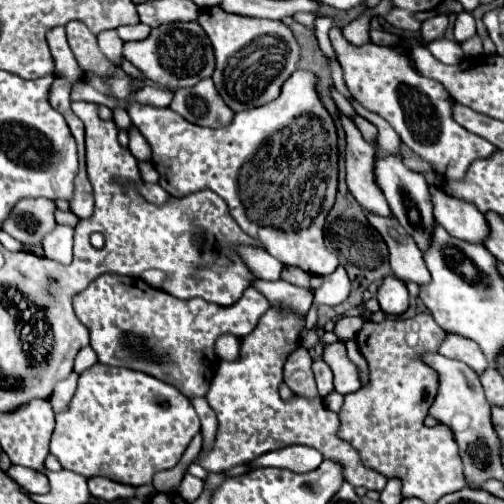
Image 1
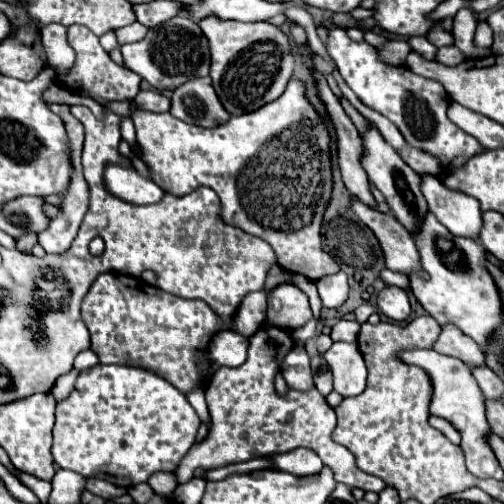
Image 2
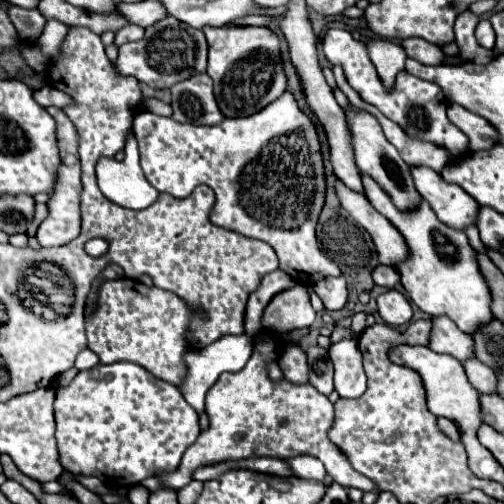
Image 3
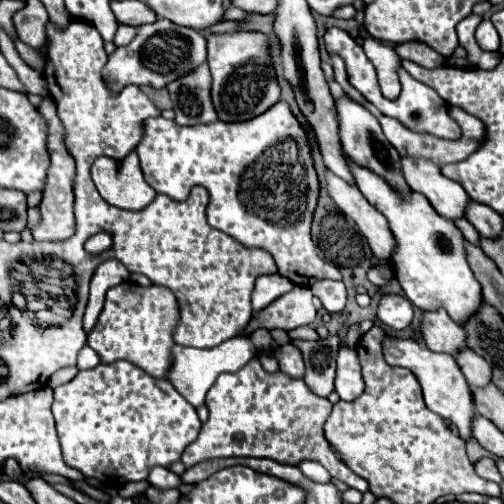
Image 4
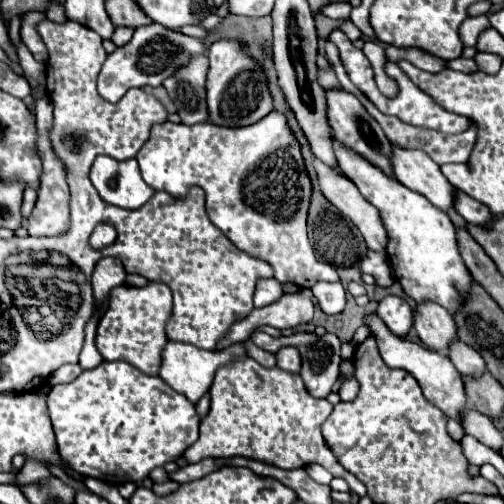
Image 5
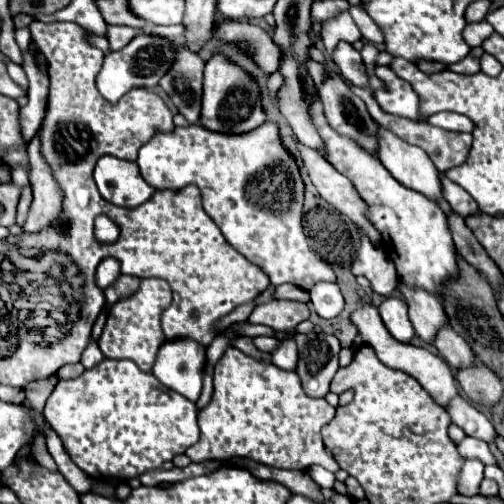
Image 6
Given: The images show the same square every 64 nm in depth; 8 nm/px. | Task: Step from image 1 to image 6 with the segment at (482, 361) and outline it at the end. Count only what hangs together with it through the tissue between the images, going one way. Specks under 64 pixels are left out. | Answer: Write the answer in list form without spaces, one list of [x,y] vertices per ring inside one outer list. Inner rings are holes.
[[[398,284],[402,294],[406,296],[410,322],[416,330],[416,334],[428,342],[434,344],[440,328],[448,326],[448,316],[444,316],[444,306],[436,300],[436,296],[430,296],[428,292],[416,288],[406,288],[404,284]]]

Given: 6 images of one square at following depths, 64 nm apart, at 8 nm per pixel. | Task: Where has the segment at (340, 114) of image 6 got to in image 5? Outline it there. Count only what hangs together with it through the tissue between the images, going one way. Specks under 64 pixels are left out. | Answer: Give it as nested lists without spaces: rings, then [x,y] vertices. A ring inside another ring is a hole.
[[[328,90],[326,100],[328,100],[328,120],[330,120],[330,126],[332,126],[334,138],[340,144],[344,144],[346,148],[352,148],[352,152],[356,152],[358,156],[364,156],[364,160],[368,160],[372,166],[380,168],[384,174],[394,178],[394,172],[392,172],[392,144],[384,136],[380,124],[376,124],[376,120],[372,116],[368,116],[368,112],[360,104],[360,100],[346,90]]]

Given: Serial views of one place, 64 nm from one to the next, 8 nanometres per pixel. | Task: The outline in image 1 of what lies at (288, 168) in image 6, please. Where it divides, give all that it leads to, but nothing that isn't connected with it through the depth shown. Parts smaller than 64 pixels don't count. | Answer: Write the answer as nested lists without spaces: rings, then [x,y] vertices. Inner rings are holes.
[[[296,70],[282,86],[276,100],[238,112],[226,128],[204,128],[186,122],[180,114],[170,108],[156,108],[138,102],[128,96],[128,116],[132,124],[144,134],[152,148],[152,162],[160,174],[160,186],[172,196],[182,198],[198,190],[212,190],[222,200],[226,200],[232,218],[238,226],[264,244],[268,252],[286,266],[298,266],[310,274],[330,274],[336,270],[338,260],[324,242],[324,222],[334,206],[338,190],[338,130],[324,108],[320,94],[316,90],[318,76],[310,70]]]

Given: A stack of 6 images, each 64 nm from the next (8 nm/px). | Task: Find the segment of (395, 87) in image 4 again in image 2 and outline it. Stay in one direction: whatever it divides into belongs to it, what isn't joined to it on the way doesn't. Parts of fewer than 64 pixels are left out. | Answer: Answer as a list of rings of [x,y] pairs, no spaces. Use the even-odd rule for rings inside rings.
[[[396,40],[396,42],[388,42],[386,46],[378,48],[378,52],[388,64],[394,64],[394,66],[403,65],[410,52],[410,44],[406,40]]]

